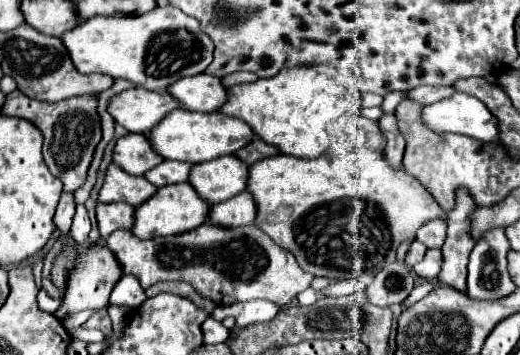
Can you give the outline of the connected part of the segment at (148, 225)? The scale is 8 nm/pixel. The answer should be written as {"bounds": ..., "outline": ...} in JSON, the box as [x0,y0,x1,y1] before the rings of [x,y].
{"bounds":[131,183,211,239],"outline":[[[191,183],[167,185],[167,187],[161,187],[151,199],[147,199],[135,209],[135,225],[131,231],[141,239],[185,233],[203,225],[209,219],[209,209],[211,207],[207,205],[207,201],[199,197],[199,193],[193,189]]]}

